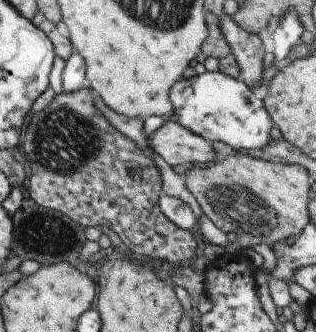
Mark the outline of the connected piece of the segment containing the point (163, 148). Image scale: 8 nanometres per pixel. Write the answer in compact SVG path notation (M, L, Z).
M175 120L157 129L150 136L150 143L154 152L173 166L215 162L217 158L215 148L203 135L195 134Z

